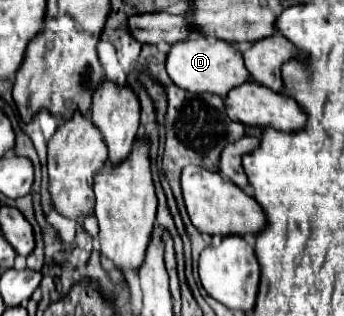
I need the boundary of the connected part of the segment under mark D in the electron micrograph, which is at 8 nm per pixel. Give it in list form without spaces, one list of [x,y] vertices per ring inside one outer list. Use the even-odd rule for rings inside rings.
[[[197,33],[185,41],[171,45],[165,67],[167,67],[171,81],[177,87],[193,91],[193,93],[207,91],[207,93],[215,93],[219,97],[225,97],[231,87],[237,87],[249,79],[249,73],[243,65],[243,57],[239,51],[235,51],[221,39],[211,39],[211,37],[197,35]]]

